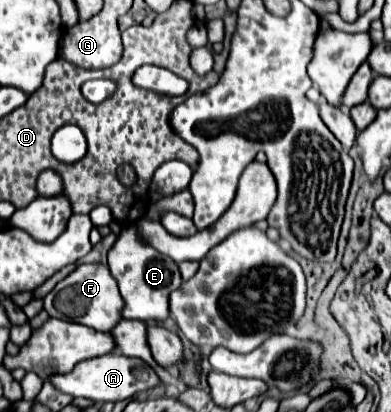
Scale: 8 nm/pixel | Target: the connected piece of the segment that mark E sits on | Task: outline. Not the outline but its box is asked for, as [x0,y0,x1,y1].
[109,223,183,321]

